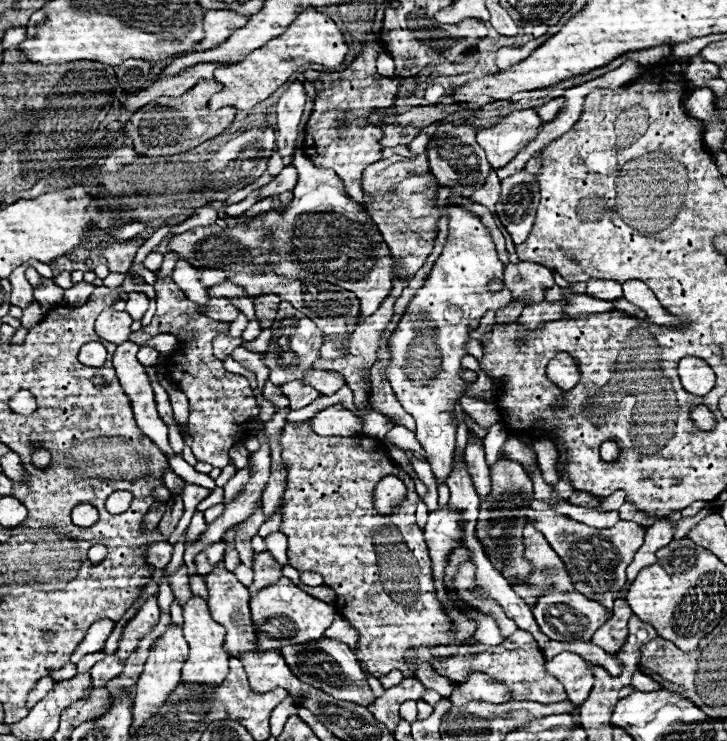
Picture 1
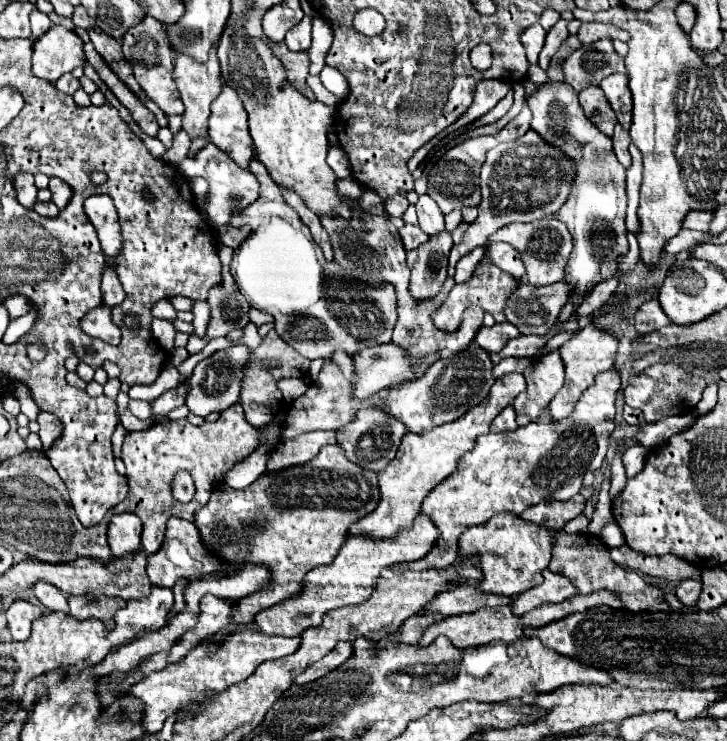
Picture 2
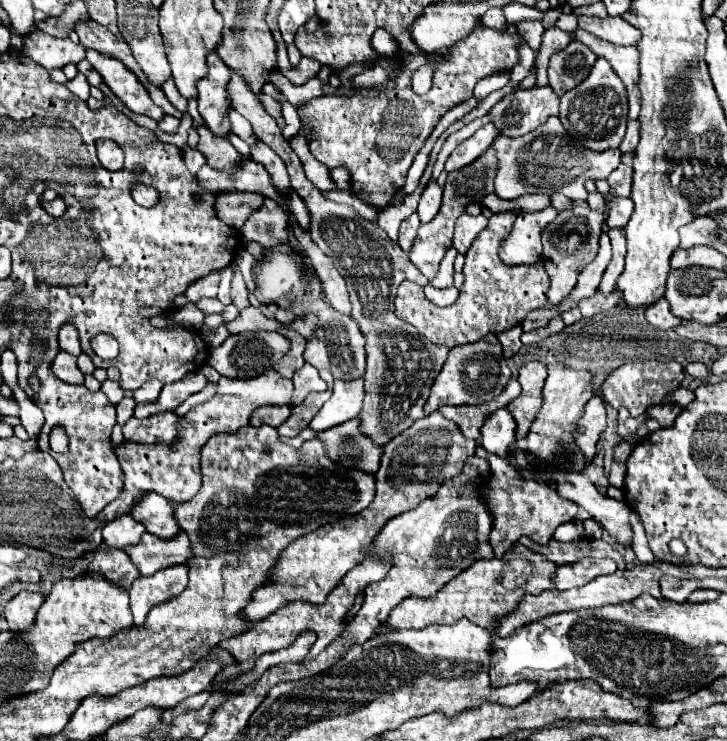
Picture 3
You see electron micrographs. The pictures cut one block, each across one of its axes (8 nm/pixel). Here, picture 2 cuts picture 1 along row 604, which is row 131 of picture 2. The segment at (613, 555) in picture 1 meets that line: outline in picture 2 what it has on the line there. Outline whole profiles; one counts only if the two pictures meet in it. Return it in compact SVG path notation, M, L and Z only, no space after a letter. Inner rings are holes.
M588 86L578 94L580 106L586 112L586 116L606 134L614 132L614 126L618 124L616 114L612 112L610 104L604 100L604 94L598 86Z

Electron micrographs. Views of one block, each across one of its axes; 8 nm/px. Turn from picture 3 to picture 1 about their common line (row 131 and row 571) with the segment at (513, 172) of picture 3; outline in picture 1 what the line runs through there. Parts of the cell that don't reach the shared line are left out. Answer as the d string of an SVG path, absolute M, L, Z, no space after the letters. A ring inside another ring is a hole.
M526 524L524 528L524 556L536 564L528 584L512 584L520 596L526 598L528 604L536 604L536 596L540 592L556 588L556 590L574 590L570 576L566 574L564 562L552 552L544 534L540 534L534 524Z

